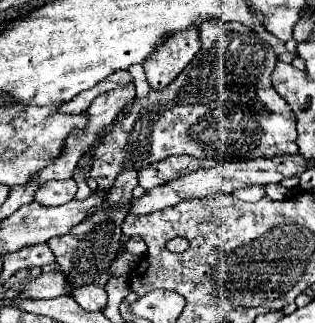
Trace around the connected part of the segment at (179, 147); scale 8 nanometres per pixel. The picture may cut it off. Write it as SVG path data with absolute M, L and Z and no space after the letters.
M225 19L201 21L201 41L203 47L199 49L199 53L167 87L163 87L161 91L151 89L147 97L135 99L123 111L125 117L119 119L113 125L113 129L103 137L101 145L95 149L95 161L91 167L91 177L97 181L99 189L111 189L117 175L125 169L139 171L171 155L237 161L297 153L297 131L293 111L271 85L271 73L277 61L273 49L269 49L269 45L265 45L265 41L261 41L261 37L247 25Z

